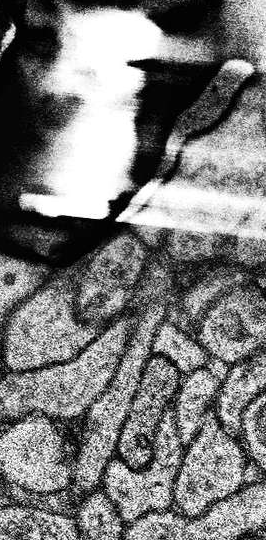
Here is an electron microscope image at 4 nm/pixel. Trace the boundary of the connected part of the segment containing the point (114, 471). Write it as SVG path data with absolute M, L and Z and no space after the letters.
M168 415L161 419L155 436L155 454L144 469L129 467L129 463L118 459L105 467L105 475L101 492L117 507L117 515L121 515L124 523L141 519L141 515L149 515L153 511L172 508L173 483L177 483L177 471L181 471L181 459L185 442L181 439L181 431L177 431L177 419Z

